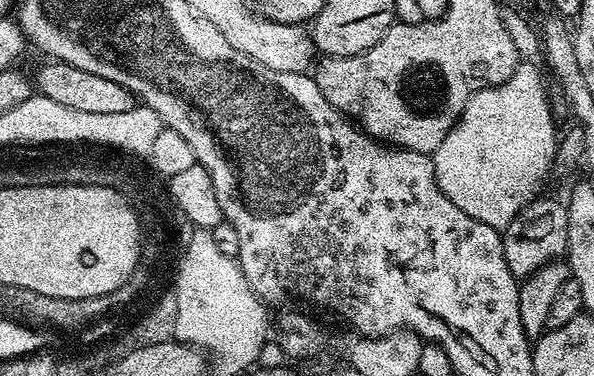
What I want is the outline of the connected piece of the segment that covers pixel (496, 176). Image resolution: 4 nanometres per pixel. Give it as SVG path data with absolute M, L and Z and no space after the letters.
M518 62L515 73L507 77L497 87L484 87L476 91L467 101L457 124L449 130L447 137L432 152L433 168L437 184L447 197L467 217L483 221L503 229L520 213L532 199L538 198L541 182L551 175L559 144L559 131L553 128L553 111L549 108L549 95L545 92L545 83L541 80L542 68L535 64Z

